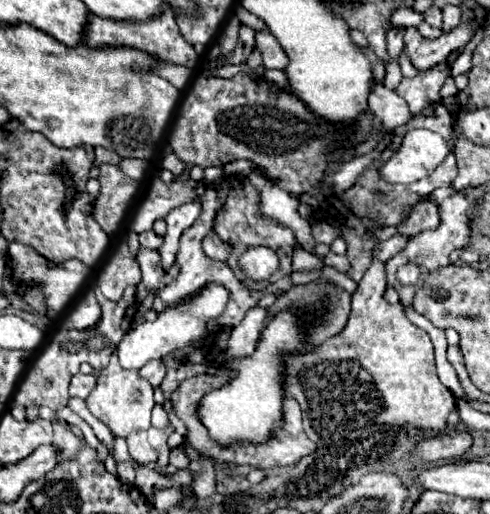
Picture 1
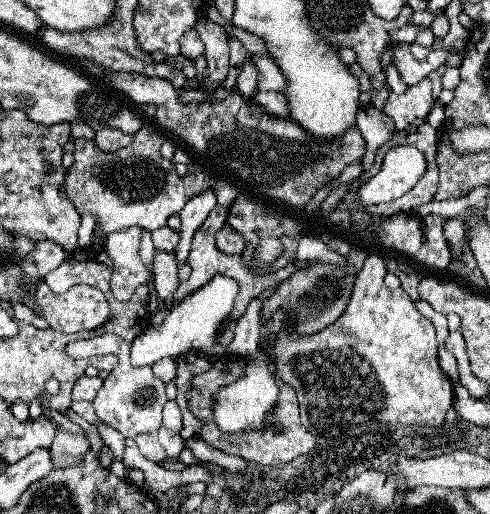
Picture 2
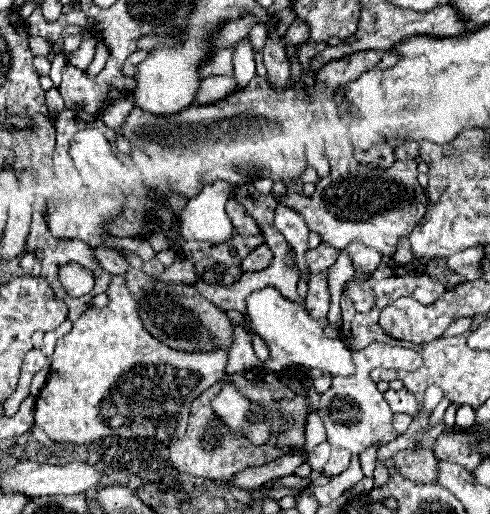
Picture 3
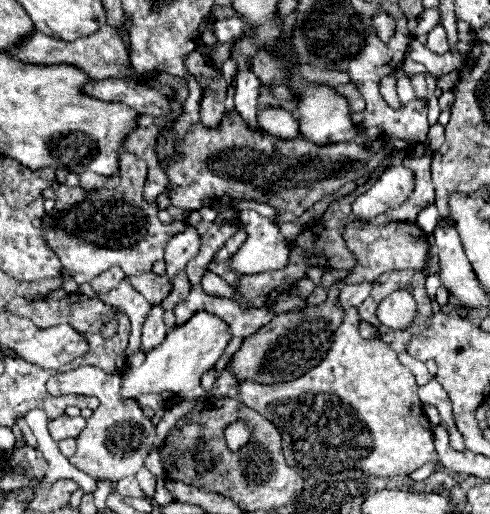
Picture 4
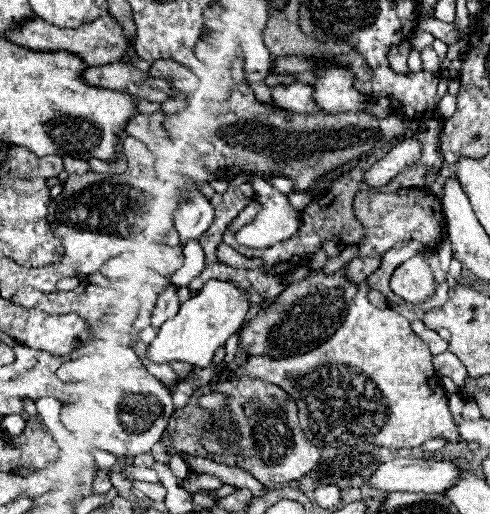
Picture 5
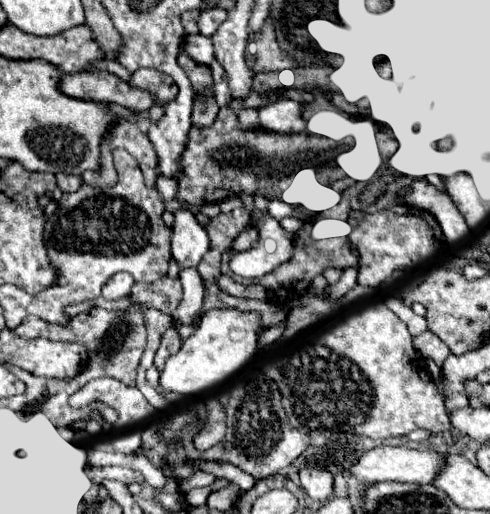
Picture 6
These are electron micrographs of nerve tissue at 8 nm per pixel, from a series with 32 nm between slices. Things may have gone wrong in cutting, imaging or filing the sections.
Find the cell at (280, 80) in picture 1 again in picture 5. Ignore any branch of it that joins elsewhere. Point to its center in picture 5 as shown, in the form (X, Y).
(298, 97)

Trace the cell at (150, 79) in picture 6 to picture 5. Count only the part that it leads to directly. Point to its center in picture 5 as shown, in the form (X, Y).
(182, 78)

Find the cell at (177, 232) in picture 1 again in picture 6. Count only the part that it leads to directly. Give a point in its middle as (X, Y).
(190, 240)

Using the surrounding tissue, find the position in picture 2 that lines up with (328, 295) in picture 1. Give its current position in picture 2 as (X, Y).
(329, 281)

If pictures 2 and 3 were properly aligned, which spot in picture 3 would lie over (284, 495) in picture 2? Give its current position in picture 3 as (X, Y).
(202, 506)

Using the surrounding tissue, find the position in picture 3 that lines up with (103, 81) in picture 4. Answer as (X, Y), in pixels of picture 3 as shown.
(386, 50)

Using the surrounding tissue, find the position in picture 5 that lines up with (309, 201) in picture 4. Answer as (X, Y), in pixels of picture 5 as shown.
(321, 172)

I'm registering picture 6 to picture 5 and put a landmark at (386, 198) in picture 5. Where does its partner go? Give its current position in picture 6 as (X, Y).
(380, 220)

